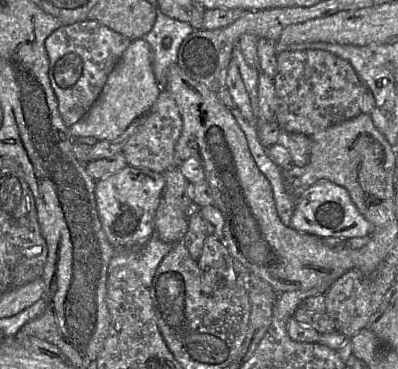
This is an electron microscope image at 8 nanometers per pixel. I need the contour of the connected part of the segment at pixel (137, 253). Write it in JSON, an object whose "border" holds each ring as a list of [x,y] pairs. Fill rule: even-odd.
{"border":[[[153,235],[141,247],[116,249],[110,260],[108,272],[110,274],[119,267],[130,268],[145,286],[150,287],[161,261],[175,244],[165,243]]]}

